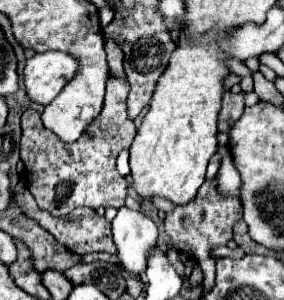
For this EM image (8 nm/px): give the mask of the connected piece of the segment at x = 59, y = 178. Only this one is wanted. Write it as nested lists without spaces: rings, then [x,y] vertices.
[[[109,74],[107,80],[107,94],[105,94],[105,104],[101,114],[87,126],[85,134],[81,138],[77,138],[77,142],[63,142],[59,136],[51,134],[51,130],[47,130],[41,122],[39,112],[35,110],[25,110],[21,116],[21,128],[23,128],[23,136],[21,136],[21,160],[25,162],[25,182],[27,188],[31,190],[31,194],[37,200],[37,206],[41,210],[47,210],[53,216],[67,216],[73,208],[77,206],[89,206],[89,208],[107,208],[107,206],[115,206],[121,208],[125,206],[125,198],[127,198],[127,180],[123,176],[119,176],[117,168],[115,168],[115,158],[119,156],[121,150],[129,150],[133,138],[135,138],[135,124],[127,114],[127,100],[129,94],[129,84],[113,74]]]

